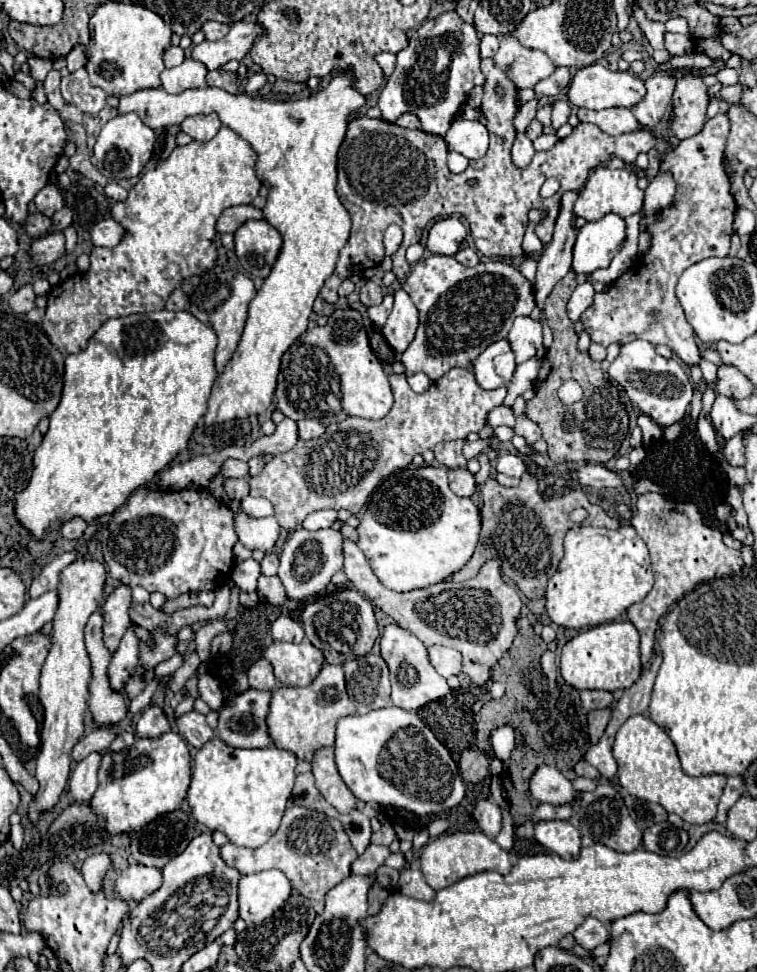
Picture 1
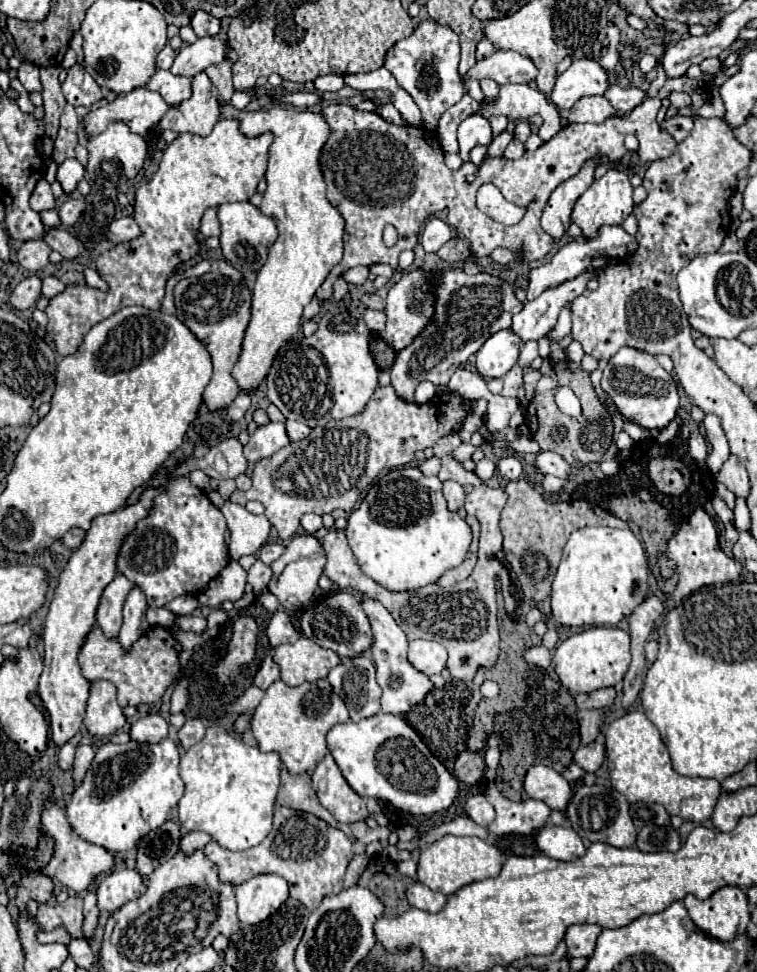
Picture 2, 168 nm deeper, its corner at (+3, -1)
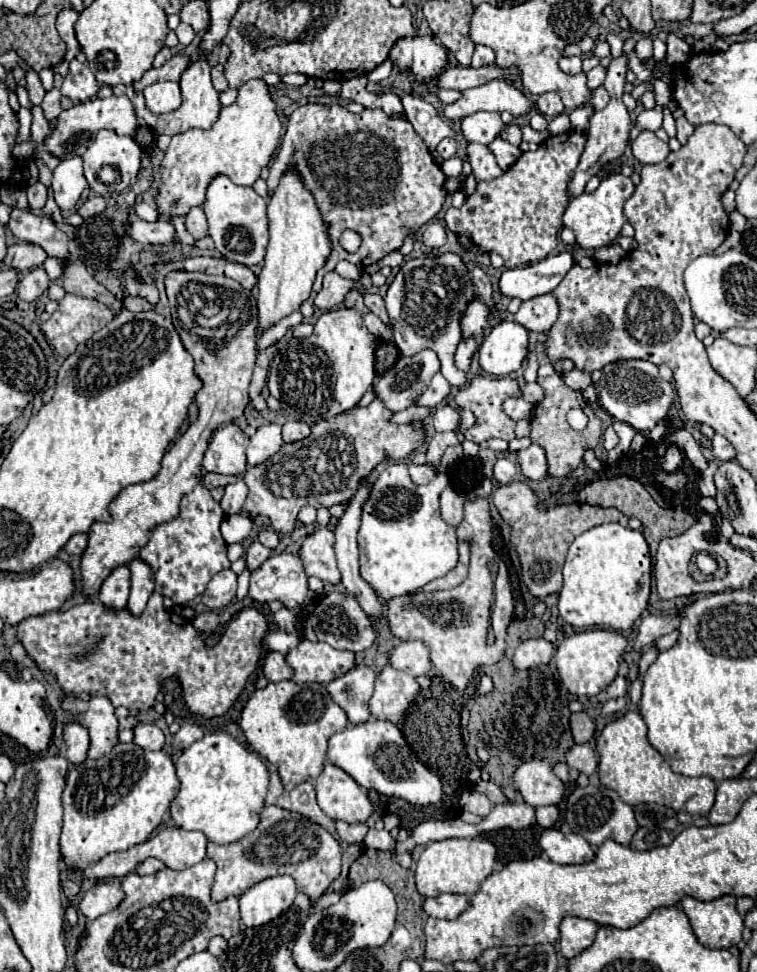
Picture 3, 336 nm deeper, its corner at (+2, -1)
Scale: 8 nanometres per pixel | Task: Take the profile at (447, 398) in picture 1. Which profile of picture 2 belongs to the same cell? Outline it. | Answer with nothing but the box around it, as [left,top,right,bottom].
[231,385,469,541]

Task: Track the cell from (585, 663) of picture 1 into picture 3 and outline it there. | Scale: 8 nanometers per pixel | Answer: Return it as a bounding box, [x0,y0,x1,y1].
[554,629,628,697]

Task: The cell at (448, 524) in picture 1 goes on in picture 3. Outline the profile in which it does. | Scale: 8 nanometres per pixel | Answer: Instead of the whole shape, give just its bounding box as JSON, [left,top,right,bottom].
[358,463,456,601]

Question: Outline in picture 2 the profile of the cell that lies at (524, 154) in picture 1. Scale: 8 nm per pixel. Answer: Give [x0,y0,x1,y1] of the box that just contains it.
[505,139,525,159]

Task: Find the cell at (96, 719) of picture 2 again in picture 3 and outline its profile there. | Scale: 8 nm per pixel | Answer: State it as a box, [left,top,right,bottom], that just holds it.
[82,697,118,759]

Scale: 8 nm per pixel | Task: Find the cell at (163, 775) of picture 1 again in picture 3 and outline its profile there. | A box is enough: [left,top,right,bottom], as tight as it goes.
[60,743,178,871]

